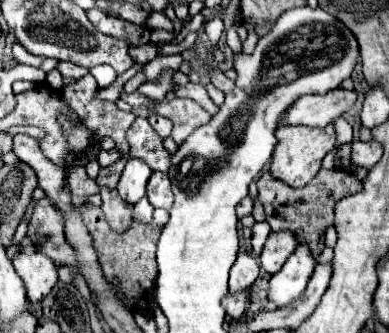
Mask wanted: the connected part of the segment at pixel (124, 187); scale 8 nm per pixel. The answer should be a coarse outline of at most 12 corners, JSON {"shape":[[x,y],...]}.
{"shape":[[130,158],[116,186],[120,198],[136,204],[146,196],[152,170]]}

